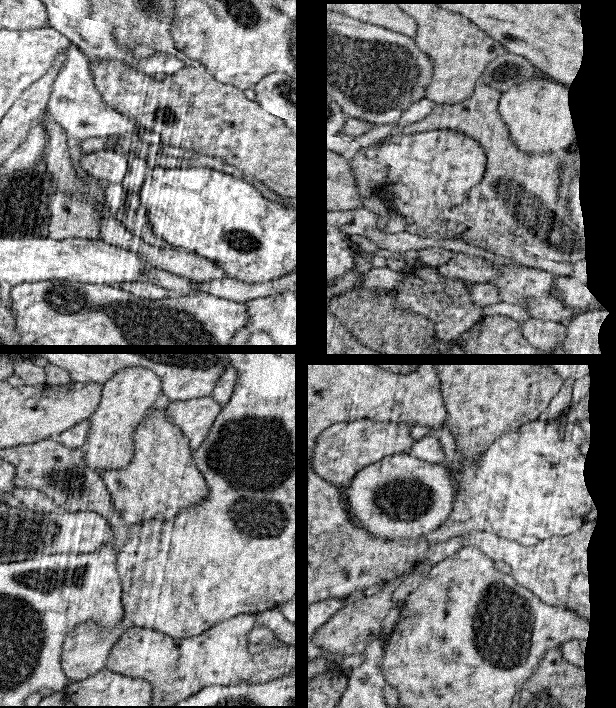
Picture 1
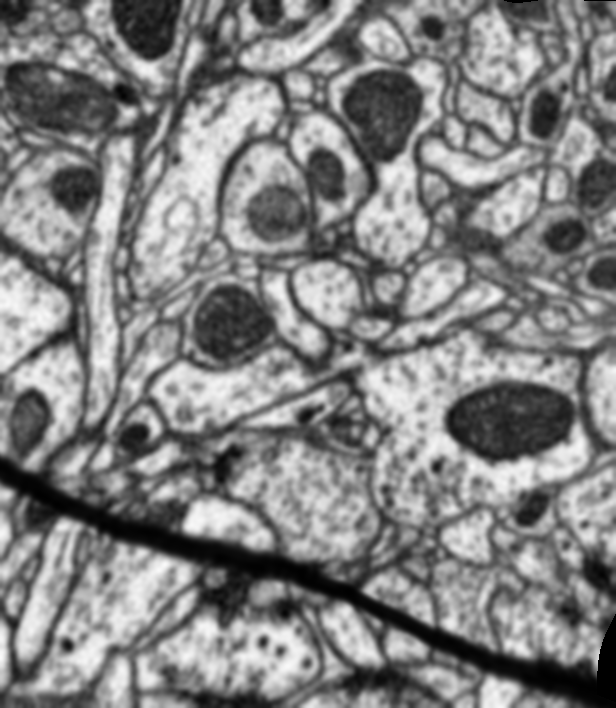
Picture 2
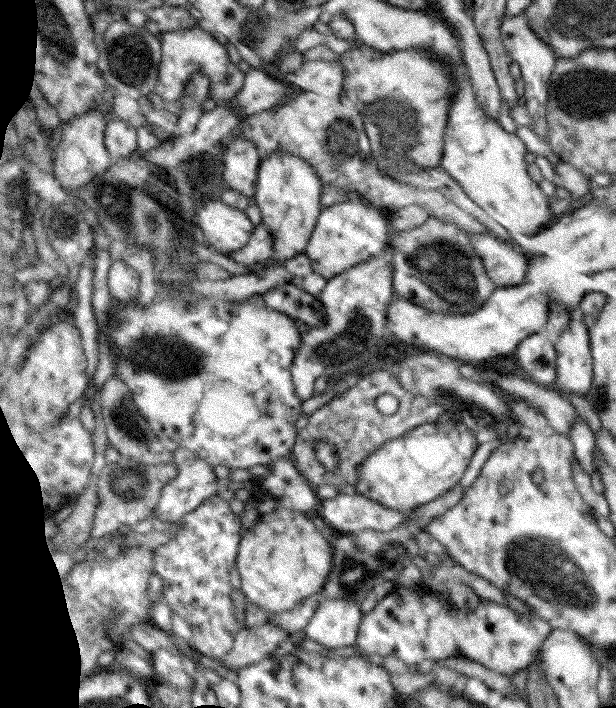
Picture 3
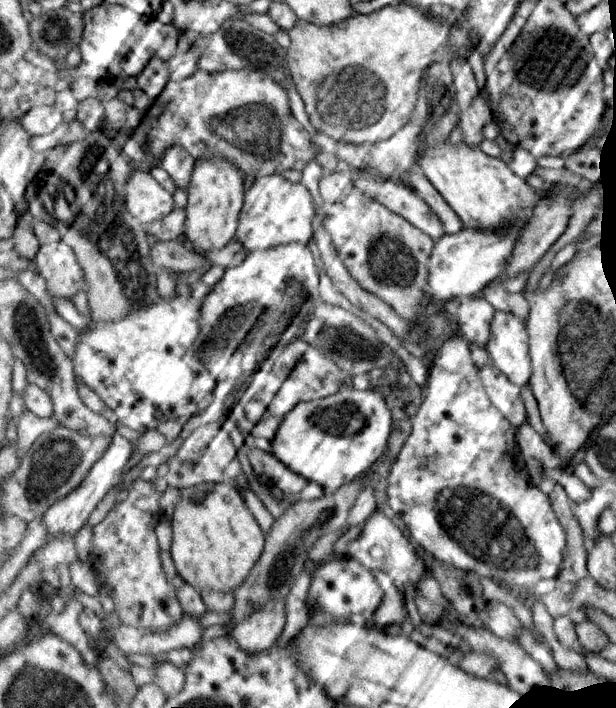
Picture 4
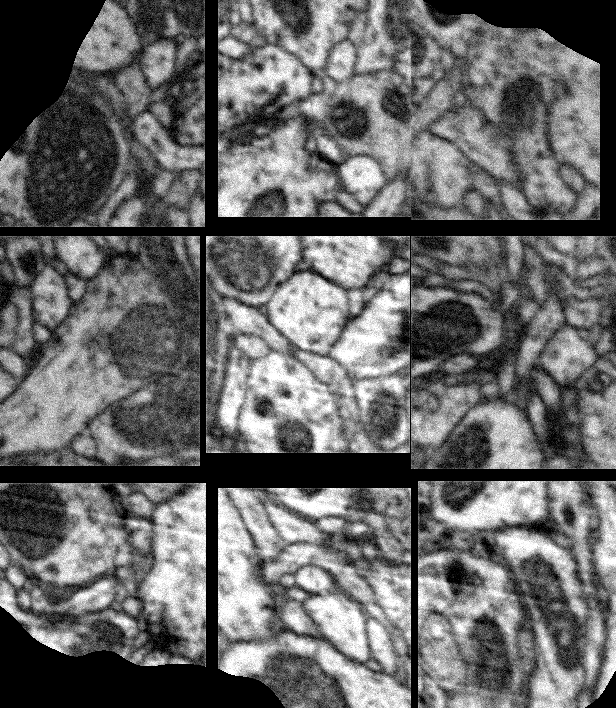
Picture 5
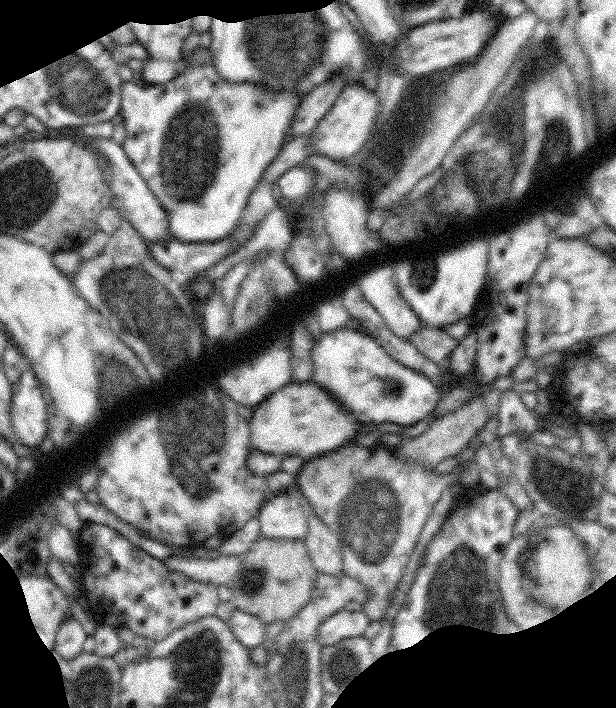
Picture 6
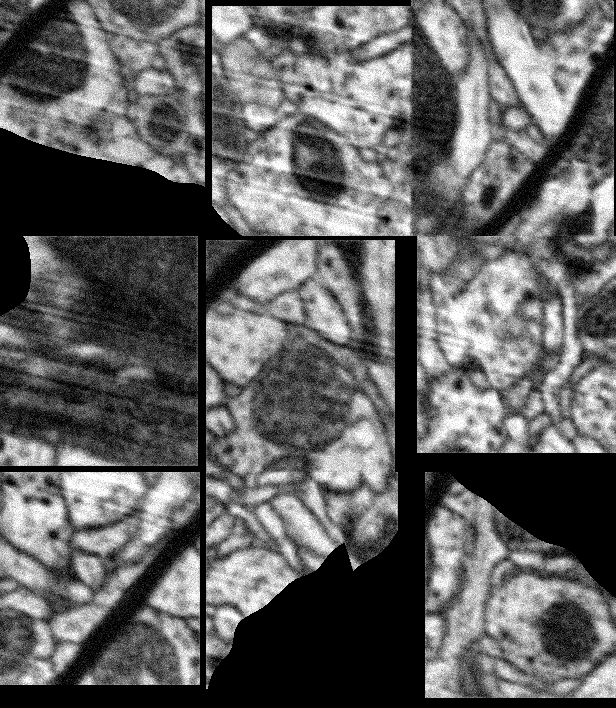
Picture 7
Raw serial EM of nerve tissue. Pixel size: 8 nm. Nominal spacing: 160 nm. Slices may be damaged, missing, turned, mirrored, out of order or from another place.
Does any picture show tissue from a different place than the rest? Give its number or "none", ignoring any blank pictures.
1

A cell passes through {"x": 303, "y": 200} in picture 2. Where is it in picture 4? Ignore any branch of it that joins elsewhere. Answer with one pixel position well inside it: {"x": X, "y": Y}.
{"x": 360, "y": 80}

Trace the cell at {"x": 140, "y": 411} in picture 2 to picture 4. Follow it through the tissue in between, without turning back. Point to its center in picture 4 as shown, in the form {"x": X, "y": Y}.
{"x": 476, "y": 317}

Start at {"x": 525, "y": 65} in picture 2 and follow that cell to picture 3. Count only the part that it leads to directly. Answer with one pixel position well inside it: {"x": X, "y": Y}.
{"x": 170, "y": 19}

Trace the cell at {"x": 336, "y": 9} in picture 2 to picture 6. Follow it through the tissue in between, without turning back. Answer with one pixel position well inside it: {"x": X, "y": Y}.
{"x": 28, "y": 414}

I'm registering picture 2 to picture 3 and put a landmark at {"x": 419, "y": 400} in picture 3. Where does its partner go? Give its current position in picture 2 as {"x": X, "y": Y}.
{"x": 245, "y": 477}

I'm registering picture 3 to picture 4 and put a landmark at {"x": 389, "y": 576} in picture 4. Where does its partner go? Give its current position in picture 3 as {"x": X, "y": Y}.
{"x": 452, "y": 615}

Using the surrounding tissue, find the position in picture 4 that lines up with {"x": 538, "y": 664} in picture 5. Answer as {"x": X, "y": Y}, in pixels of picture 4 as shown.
{"x": 461, "y": 573}

